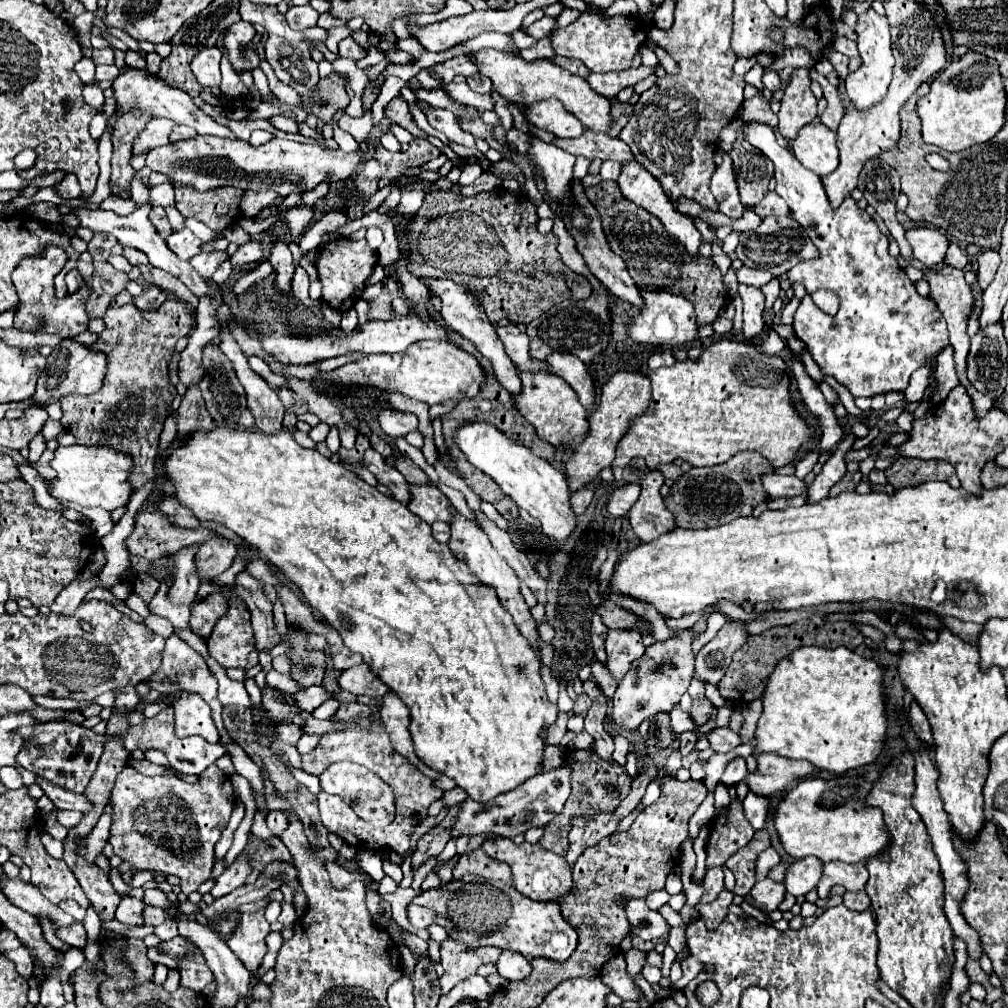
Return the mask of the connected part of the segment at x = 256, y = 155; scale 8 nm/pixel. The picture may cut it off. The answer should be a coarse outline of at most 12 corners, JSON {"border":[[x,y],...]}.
{"border":[[212,135],[148,151],[146,165],[200,193],[282,197],[356,175],[362,153]]}

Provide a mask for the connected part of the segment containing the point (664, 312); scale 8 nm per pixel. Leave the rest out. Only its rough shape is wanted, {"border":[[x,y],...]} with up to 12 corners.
{"border":[[664,291],[642,293],[630,321],[638,343],[678,347],[698,339],[692,303]]}

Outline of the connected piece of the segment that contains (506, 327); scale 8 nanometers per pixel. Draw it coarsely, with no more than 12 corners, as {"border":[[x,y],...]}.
{"border":[[514,323],[496,327],[506,355],[520,371],[550,371],[532,359],[530,339]]}

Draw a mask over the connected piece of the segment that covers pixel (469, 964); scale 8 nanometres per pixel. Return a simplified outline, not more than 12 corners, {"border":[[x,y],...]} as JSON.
{"border":[[452,937],[440,945],[442,993],[496,963],[498,947],[470,949]]}

